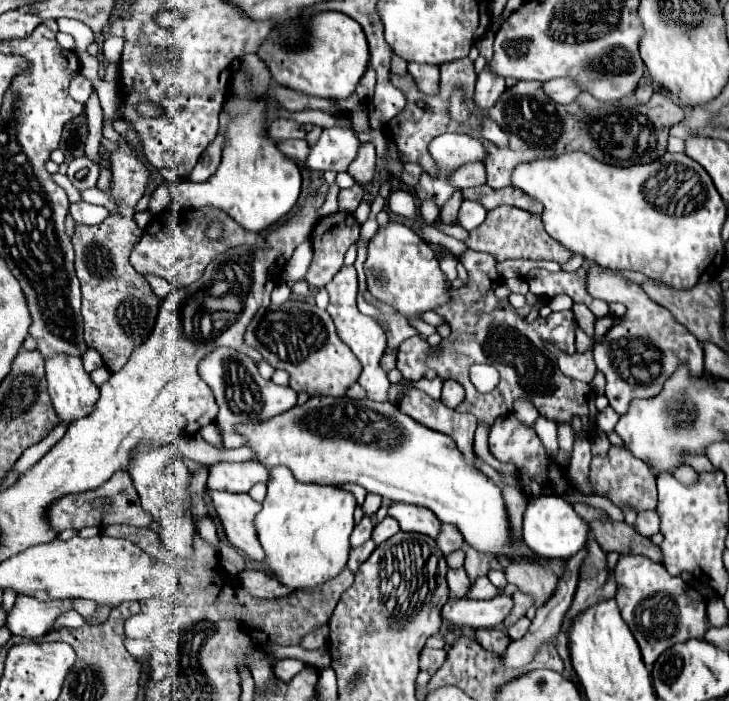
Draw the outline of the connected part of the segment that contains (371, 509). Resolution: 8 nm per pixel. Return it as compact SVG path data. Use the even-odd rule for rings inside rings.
M367 494L365 502L363 502L363 506L361 506L361 508L363 508L363 514L373 516L373 514L379 510L381 502L383 502L383 498L379 498L379 496L375 496L375 494Z

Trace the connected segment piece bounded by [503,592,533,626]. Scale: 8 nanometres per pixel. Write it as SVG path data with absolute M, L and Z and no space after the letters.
M523 592L513 594L513 600L515 600L515 608L513 608L513 612L507 616L507 620L503 622L503 626L513 626L519 618L525 616L525 612L527 612L527 610L531 608L531 604L533 604L533 600L531 600L527 594L523 594Z

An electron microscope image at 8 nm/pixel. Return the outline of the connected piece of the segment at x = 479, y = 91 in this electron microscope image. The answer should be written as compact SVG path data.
M485 68L479 74L479 78L477 78L477 88L475 88L473 100L475 100L477 108L487 110L487 108L491 108L499 100L503 90L505 90L505 80L495 76L491 70Z

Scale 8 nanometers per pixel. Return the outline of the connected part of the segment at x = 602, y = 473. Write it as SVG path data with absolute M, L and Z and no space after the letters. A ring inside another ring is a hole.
M611 446L605 456L595 456L591 460L589 484L593 486L593 494L597 494L601 498L609 498L619 508L633 506L635 510L651 510L657 506L655 476L641 460L633 458L627 448Z

